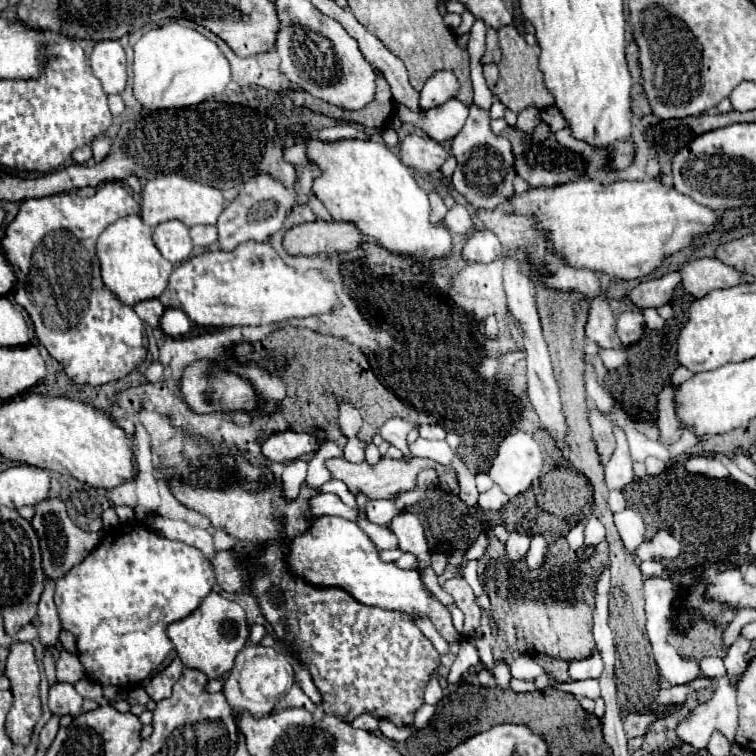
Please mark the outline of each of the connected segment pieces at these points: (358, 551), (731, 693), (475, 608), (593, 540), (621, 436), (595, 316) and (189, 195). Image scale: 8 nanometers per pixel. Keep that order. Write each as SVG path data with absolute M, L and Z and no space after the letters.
M320 516L308 524L308 530L290 538L286 568L300 580L318 588L342 588L354 600L366 606L398 610L416 616L428 616L444 640L460 640L446 606L442 606L420 580L418 570L400 570L378 558L372 540L358 528L356 522L340 516Z
M724 676L718 680L716 692L710 700L696 704L684 720L676 726L678 740L694 746L696 750L708 748L710 736L714 732L724 734L730 742L734 742L738 724L738 708L736 708L736 688Z
M460 576L448 580L444 590L448 594L452 594L458 608L464 612L466 620L464 620L464 636L462 638L468 638L478 628L478 622L480 622L480 606L474 600L474 592L468 586L468 582L464 578L460 578Z
M594 516L588 518L586 528L584 528L584 544L590 548L596 548L600 542L604 540L604 526L600 520L596 520Z
M612 426L612 428L614 428L618 446L616 446L612 460L606 466L606 484L610 490L614 490L614 488L622 490L624 486L628 486L634 480L634 472L632 472L632 462L630 462L630 454L628 454L626 432L620 426Z
M596 296L592 300L592 308L590 308L590 316L586 322L586 338L596 342L600 348L620 348L622 342L616 334L616 318L606 302L604 296Z
M162 174L154 180L148 180L144 190L142 190L142 212L140 218L148 226L158 226L166 220L180 220L186 226L196 226L196 224L216 224L220 212L224 208L224 198L218 188L200 184L196 180L178 176L178 174Z

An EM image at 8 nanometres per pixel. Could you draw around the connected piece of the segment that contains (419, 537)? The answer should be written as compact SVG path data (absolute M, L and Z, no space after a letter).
M400 512L390 522L392 532L398 538L398 548L402 552L410 552L418 560L418 570L422 572L426 566L430 566L430 552L424 538L424 528L420 520L410 512Z

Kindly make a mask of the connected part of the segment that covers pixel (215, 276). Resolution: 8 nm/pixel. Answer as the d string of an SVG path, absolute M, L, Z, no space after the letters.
M244 242L234 252L214 250L188 258L172 272L160 302L166 308L184 310L198 326L260 326L324 314L338 304L334 288L322 272L294 272L268 242Z

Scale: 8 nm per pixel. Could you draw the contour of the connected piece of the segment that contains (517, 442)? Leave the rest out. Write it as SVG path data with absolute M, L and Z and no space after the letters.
M512 432L500 444L490 466L490 478L508 494L516 496L532 486L542 474L542 450L526 432Z

